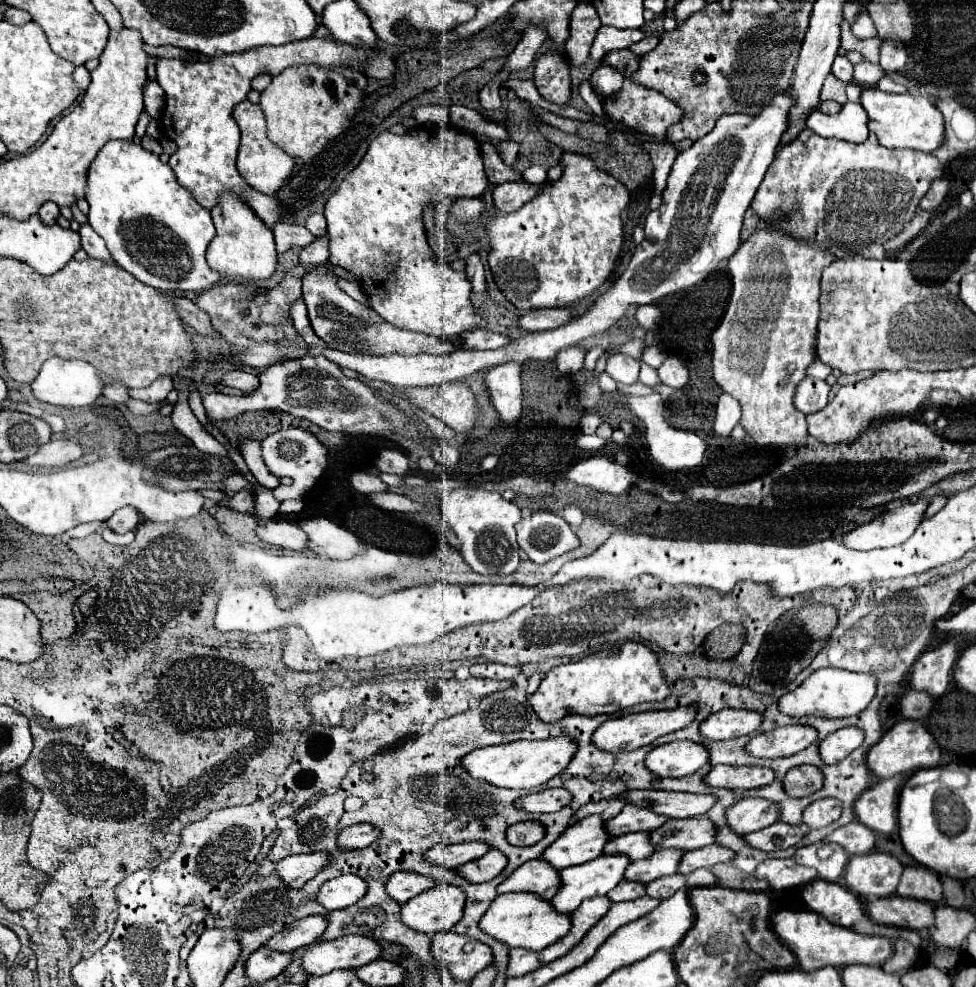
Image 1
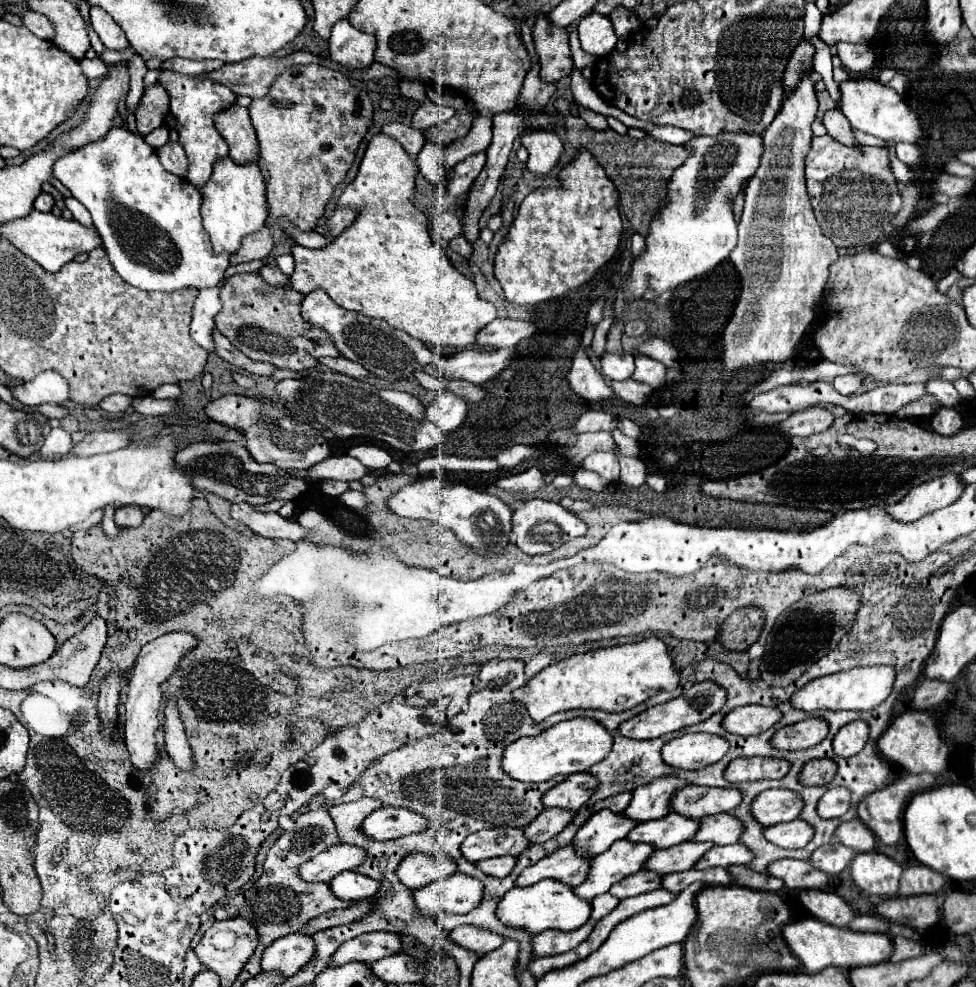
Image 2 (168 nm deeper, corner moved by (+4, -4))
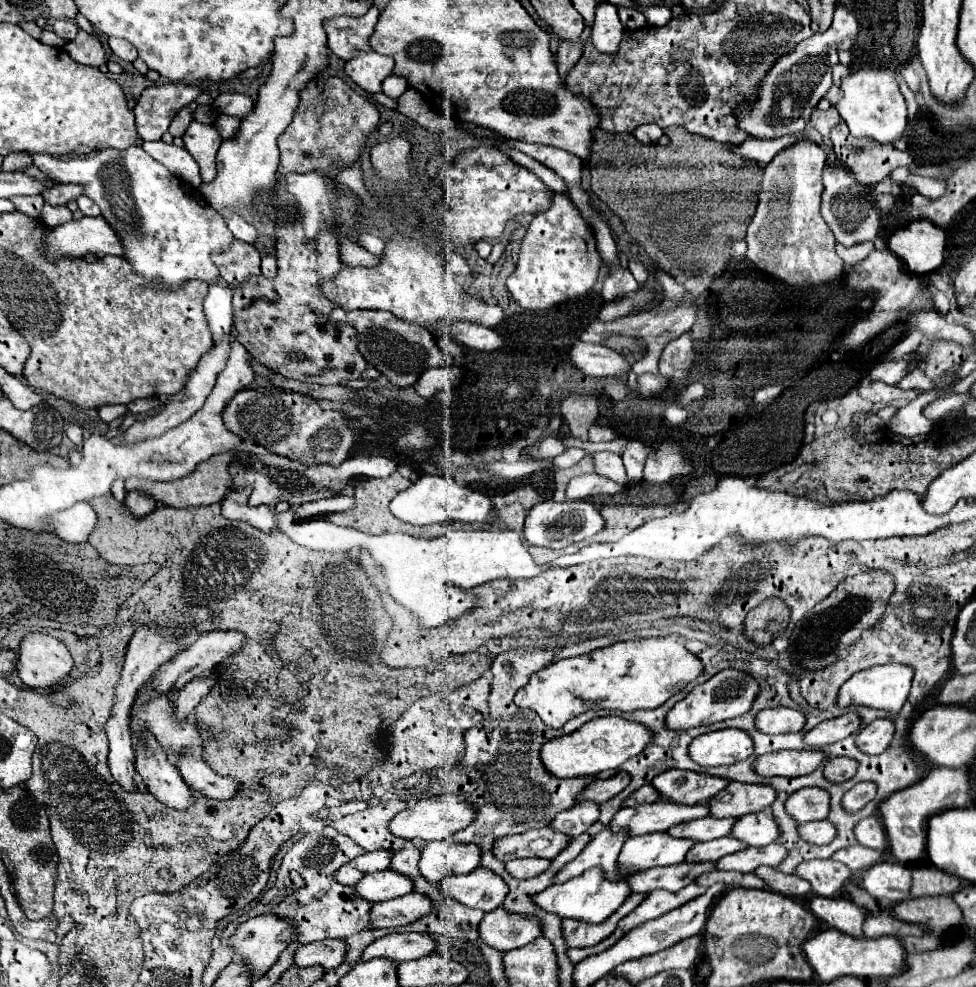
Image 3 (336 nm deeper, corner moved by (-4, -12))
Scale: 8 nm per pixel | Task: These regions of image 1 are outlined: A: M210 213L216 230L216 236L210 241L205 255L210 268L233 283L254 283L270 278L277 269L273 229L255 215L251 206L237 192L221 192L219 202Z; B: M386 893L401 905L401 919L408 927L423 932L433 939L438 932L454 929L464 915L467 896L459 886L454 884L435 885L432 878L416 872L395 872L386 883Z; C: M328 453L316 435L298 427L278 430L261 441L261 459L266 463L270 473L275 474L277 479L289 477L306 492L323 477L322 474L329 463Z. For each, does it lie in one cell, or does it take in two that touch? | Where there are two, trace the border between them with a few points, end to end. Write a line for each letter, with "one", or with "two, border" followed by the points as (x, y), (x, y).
A: one
B: two, border (434, 885), (411, 897), (401, 905)
C: one

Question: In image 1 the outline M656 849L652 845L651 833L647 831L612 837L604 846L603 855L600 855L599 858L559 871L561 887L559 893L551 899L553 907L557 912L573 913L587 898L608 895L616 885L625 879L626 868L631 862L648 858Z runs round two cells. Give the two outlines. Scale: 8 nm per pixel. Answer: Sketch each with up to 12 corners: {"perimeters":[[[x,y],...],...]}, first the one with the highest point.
{"perimeters":[[[650,832],[612,837],[603,855],[625,855],[631,862],[656,849]],[[605,854],[559,871],[557,912],[608,895],[625,879],[628,856]]]}

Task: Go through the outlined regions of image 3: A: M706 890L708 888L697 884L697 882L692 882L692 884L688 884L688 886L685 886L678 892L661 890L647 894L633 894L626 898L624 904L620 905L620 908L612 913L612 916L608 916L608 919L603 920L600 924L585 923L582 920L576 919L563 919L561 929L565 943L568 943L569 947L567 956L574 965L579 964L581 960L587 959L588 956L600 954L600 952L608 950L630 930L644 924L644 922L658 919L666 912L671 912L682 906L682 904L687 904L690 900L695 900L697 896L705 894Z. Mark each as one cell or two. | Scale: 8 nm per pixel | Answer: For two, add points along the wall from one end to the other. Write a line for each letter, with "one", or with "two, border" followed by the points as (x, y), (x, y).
A: two, border (646, 894), (639, 904), (617, 924), (610, 935), (590, 946), (569, 948)

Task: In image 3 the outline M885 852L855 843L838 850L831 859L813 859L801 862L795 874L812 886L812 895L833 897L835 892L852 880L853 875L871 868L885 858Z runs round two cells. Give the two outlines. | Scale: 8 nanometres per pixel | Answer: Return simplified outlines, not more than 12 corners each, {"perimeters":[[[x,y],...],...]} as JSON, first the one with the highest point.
{"perimeters":[[[855,843],[831,857],[852,875],[871,868],[885,852]],[[834,859],[801,862],[795,874],[812,895],[833,897],[852,880]]]}

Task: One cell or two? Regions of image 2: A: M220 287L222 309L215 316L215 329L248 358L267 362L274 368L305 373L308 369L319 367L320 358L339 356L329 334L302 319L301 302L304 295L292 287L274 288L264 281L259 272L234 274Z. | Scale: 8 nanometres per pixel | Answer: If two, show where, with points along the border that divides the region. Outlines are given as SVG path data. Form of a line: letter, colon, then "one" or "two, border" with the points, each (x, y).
A: one

